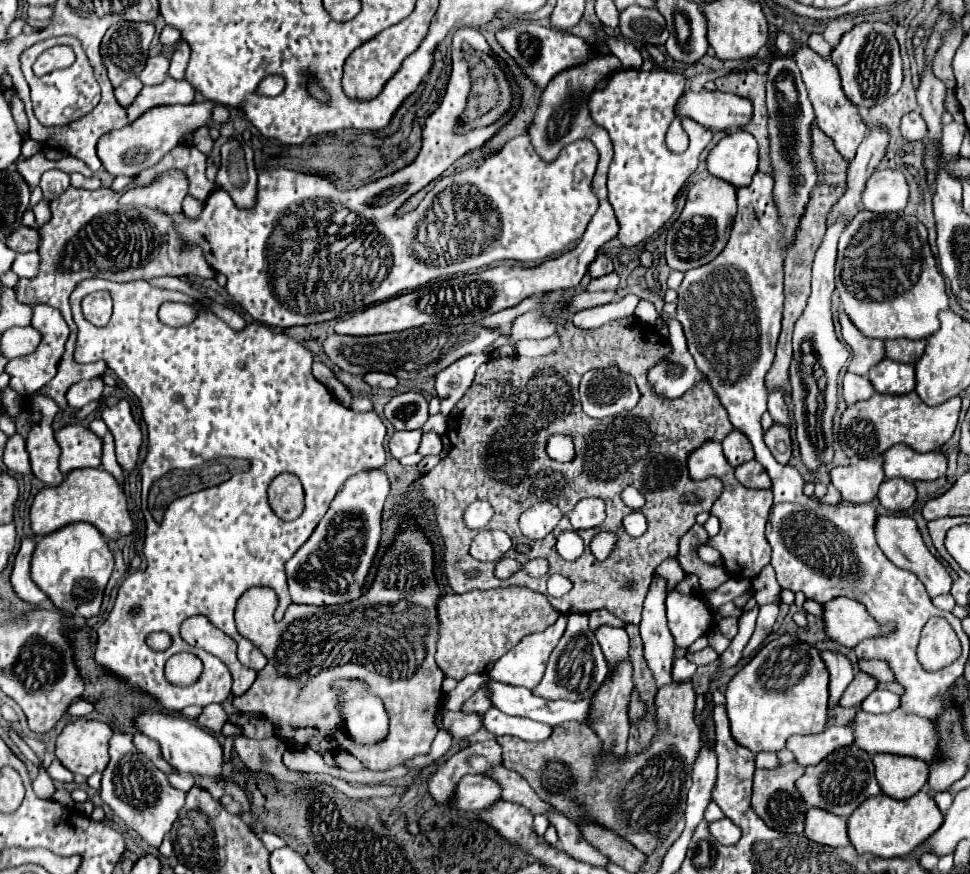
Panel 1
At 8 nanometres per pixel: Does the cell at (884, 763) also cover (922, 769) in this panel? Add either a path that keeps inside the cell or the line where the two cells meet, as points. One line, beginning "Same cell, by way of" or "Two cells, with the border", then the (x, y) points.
Same cell, by way of (903, 769)

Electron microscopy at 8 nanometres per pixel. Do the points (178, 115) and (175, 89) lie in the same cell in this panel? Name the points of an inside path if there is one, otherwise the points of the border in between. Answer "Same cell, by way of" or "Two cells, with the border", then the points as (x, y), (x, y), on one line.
Two cells, with the border (130, 121), (137, 120), (139, 116), (142, 116), (145, 112), (148, 112), (149, 110), (156, 108), (157, 106), (187, 105), (194, 103)

